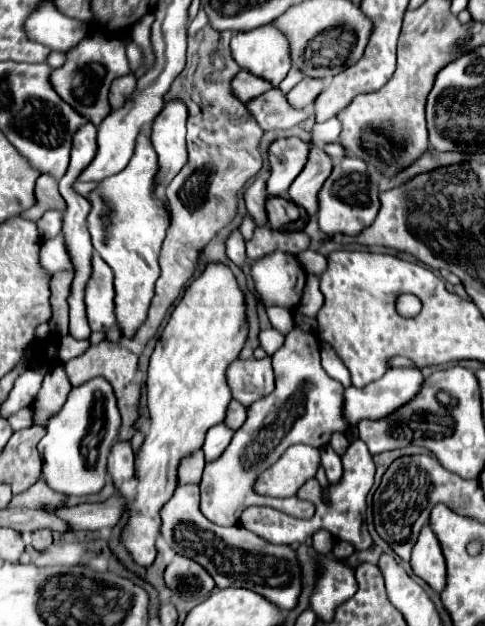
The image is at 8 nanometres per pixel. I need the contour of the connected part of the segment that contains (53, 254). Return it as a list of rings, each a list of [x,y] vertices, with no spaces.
[[[59,233],[53,239],[45,239],[41,245],[41,265],[49,271],[49,273],[57,273],[57,271],[75,271],[73,261],[69,257],[69,251],[65,247],[65,239],[63,233]]]

